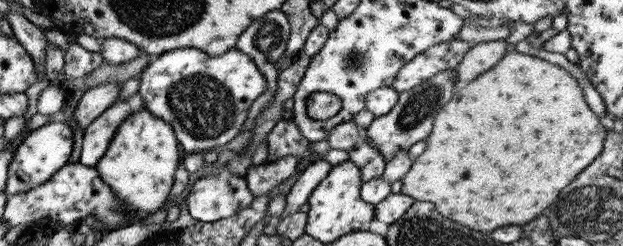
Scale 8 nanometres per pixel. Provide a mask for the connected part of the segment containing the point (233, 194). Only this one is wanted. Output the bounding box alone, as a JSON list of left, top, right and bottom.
[187,167,254,222]

